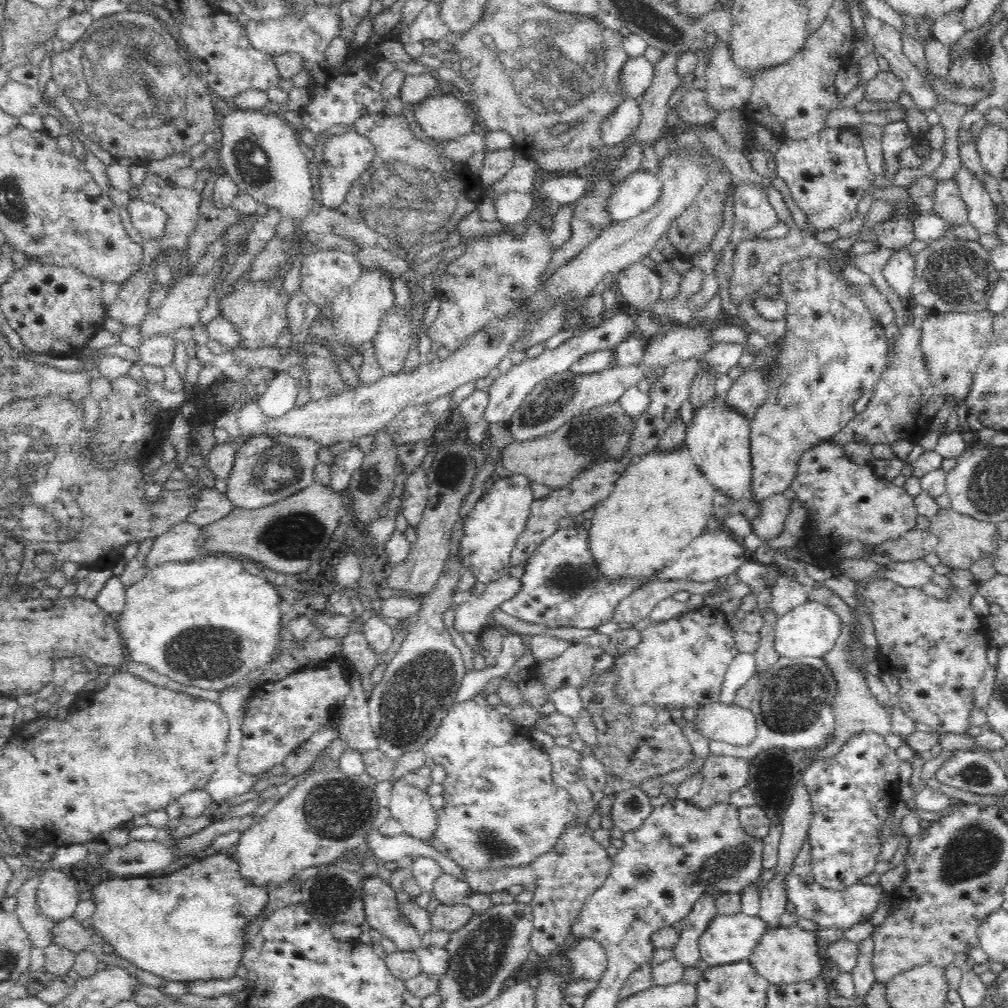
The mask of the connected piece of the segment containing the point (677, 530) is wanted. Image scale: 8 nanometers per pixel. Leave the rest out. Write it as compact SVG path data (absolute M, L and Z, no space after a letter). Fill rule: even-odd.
M686 446L674 452L656 452L654 449L633 460L614 484L608 498L595 504L594 515L590 519L592 524L588 528L586 545L598 577L610 584L637 582L645 585L656 579L677 562L685 546L707 530L709 518L713 515L714 496L713 488L698 472Z

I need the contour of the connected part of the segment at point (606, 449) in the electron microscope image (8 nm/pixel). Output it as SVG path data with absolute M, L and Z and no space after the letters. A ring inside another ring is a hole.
M616 399L583 410L548 434L524 442L511 442L502 452L502 465L510 474L525 474L533 482L558 490L598 462L620 460L628 454L636 426L636 417L626 414L622 401Z

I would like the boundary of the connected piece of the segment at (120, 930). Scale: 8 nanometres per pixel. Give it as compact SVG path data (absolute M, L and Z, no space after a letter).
M217 853L216 855L209 855L208 858L196 860L186 867L167 875L158 875L157 877L103 877L90 890L90 900L94 902L94 913L91 916L91 923L94 932L99 933L105 943L112 946L114 955L120 956L124 960L130 960L132 966L152 972L152 974L156 974L168 981L178 980L189 983L197 980L229 977L242 969L239 958L241 955L241 940L243 939L241 938L241 930L249 918L255 917L262 910L267 899L267 892L268 889L256 889L253 886L247 886L242 880L232 856Z

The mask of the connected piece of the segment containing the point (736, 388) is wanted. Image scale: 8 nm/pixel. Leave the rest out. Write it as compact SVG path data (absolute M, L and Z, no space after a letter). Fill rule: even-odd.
M758 369L743 372L736 382L732 383L723 400L729 410L740 414L748 422L756 414L761 402L764 402L767 393L762 372Z

